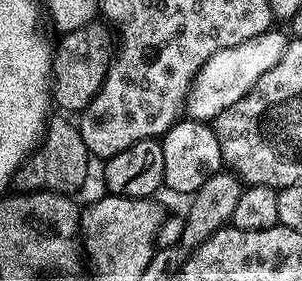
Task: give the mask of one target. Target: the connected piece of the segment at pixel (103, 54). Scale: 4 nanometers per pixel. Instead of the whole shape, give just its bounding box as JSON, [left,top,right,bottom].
[50,23,112,115]

